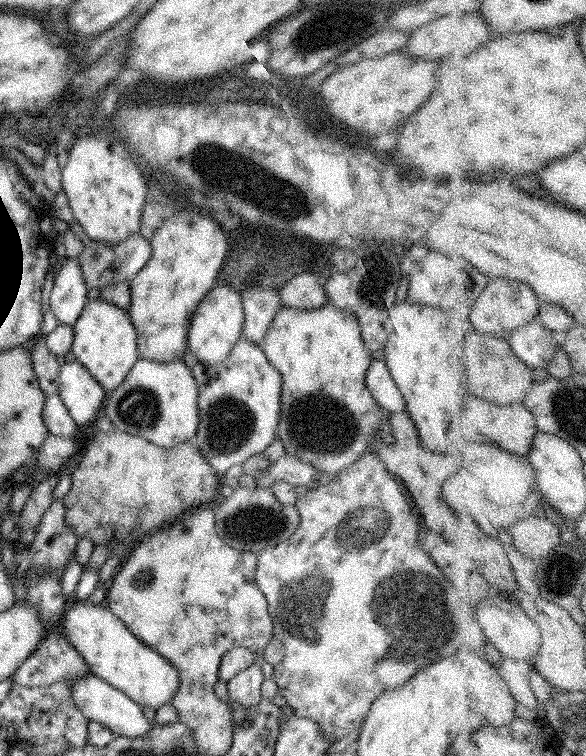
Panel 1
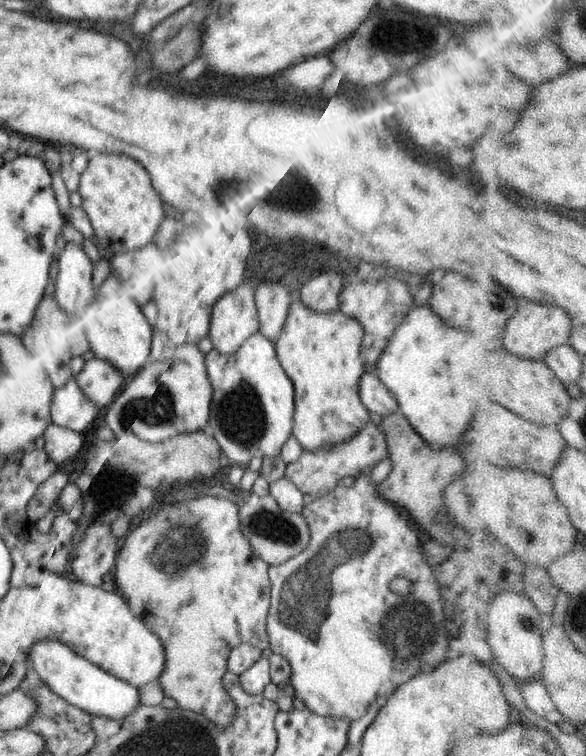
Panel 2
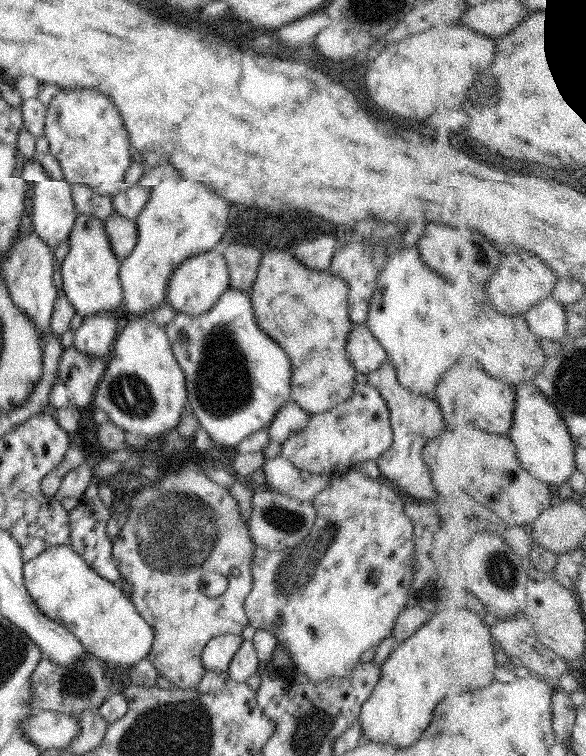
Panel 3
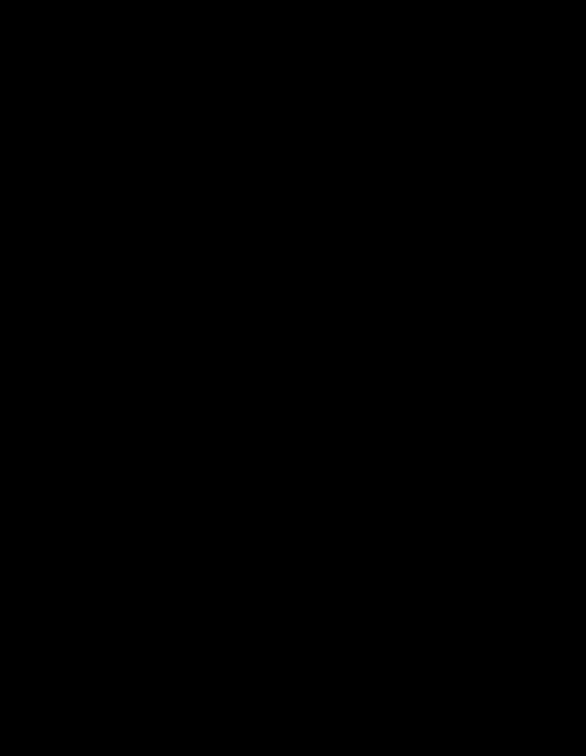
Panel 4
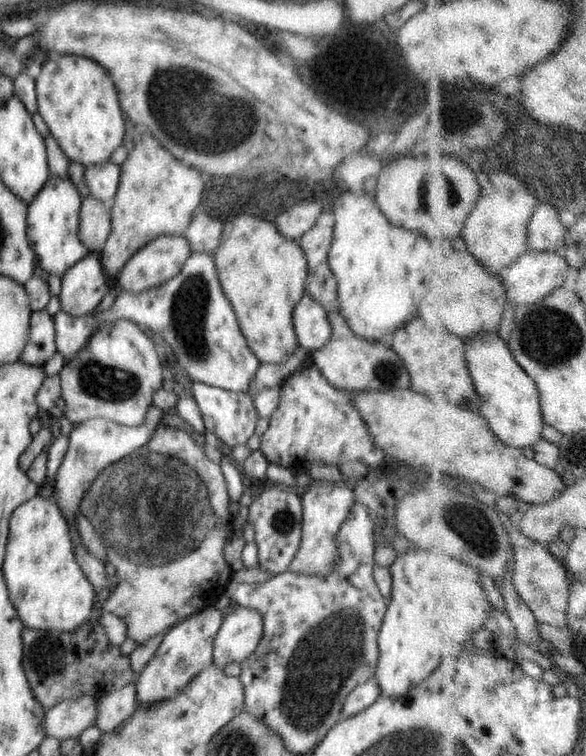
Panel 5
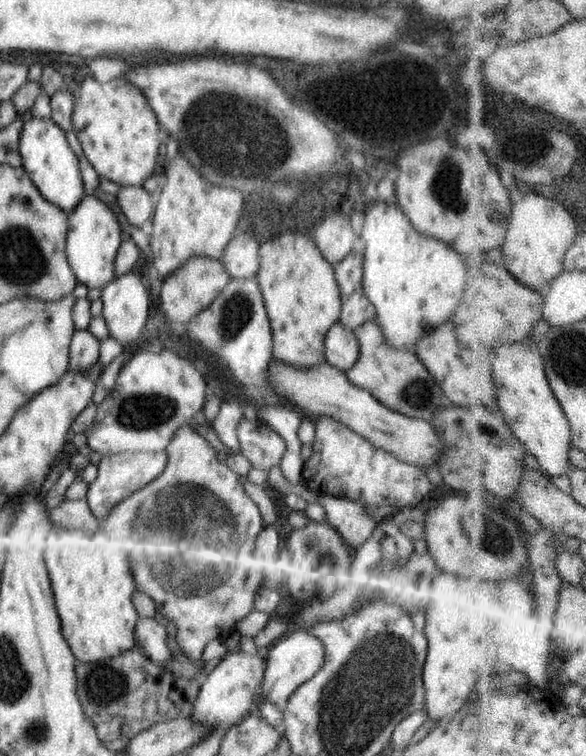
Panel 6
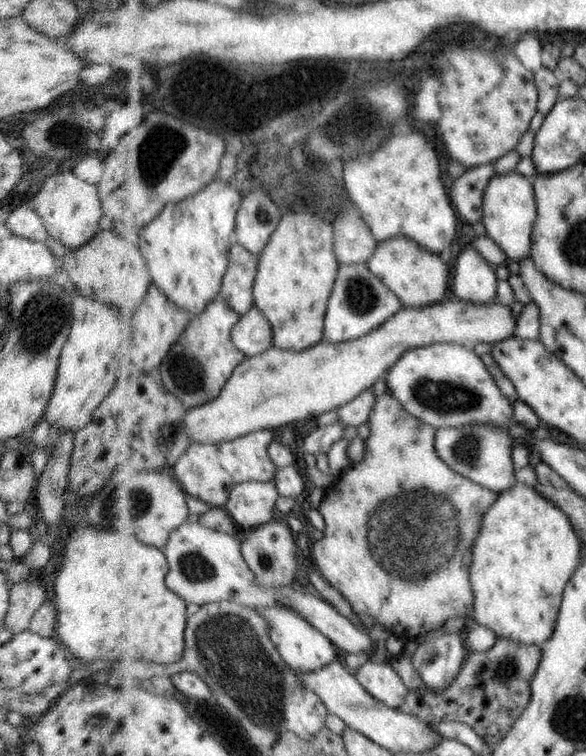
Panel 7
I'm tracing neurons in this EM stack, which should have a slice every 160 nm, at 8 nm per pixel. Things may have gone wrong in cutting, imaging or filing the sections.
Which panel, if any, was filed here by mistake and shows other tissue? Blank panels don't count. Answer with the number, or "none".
none

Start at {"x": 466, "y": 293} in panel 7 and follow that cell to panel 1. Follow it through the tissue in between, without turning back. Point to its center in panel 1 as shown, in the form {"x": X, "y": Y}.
{"x": 84, "y": 397}

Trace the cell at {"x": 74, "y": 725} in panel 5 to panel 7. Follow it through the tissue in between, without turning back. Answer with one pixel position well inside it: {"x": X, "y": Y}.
{"x": 337, "y": 689}

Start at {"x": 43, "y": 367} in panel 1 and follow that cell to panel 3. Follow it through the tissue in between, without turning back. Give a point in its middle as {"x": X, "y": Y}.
{"x": 29, "y": 272}

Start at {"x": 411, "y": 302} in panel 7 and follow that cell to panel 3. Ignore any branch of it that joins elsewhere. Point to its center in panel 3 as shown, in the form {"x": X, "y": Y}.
{"x": 196, "y": 286}

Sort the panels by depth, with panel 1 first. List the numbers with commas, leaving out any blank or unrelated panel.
1, 2, 3, 5, 6, 7

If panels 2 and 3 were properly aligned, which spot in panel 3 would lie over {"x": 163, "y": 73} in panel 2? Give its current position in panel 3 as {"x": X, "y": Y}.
{"x": 137, "y": 23}

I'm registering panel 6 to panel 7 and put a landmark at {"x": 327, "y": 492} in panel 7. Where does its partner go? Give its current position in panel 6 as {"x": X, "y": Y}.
{"x": 265, "y": 494}

